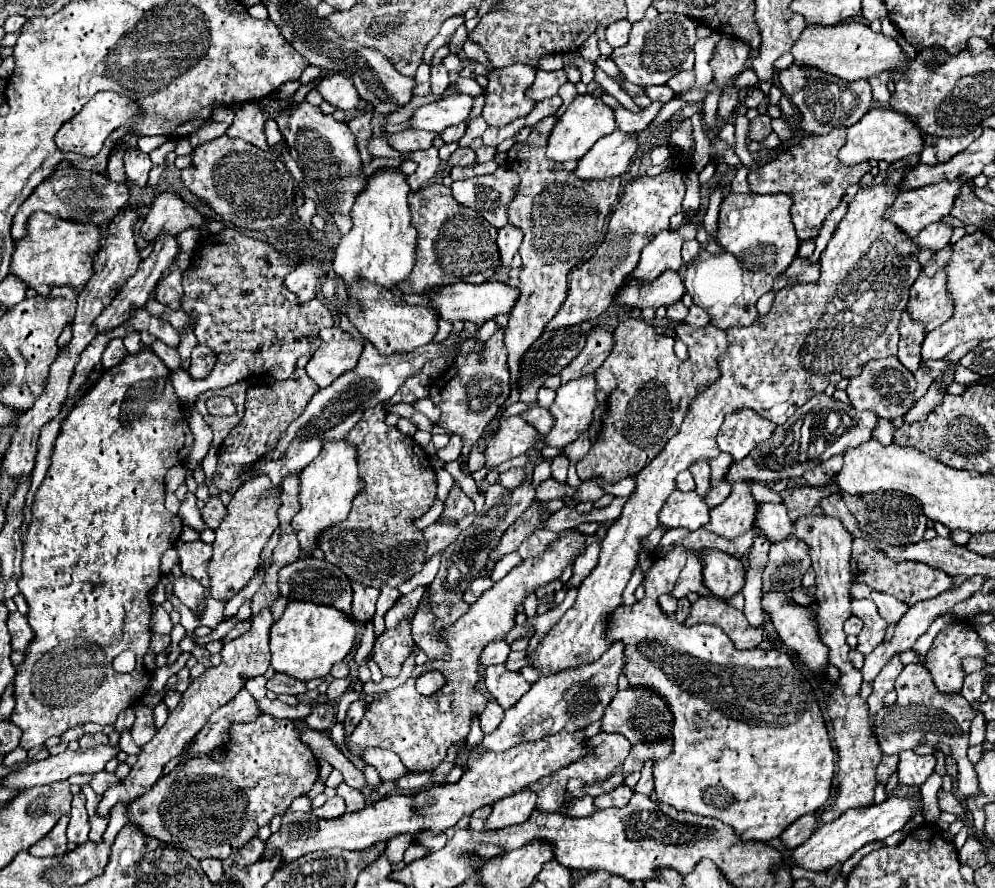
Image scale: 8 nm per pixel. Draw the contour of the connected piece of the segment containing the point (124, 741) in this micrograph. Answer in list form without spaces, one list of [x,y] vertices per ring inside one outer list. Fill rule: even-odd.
[[[125,729],[125,731],[121,733],[119,745],[121,745],[121,749],[123,749],[127,755],[139,755],[139,753],[141,753],[141,747],[135,745],[133,739],[131,739],[131,729]]]

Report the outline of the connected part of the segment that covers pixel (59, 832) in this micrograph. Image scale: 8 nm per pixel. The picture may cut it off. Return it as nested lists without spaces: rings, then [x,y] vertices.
[[[63,815],[57,825],[47,833],[47,837],[43,837],[39,843],[35,843],[29,853],[37,855],[37,857],[55,857],[55,855],[65,855],[67,853],[67,829],[69,823],[69,815]]]

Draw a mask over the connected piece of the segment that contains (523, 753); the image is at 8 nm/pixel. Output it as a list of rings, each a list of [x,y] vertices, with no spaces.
[[[473,717],[471,733],[467,735],[467,743],[473,747],[473,753],[469,759],[469,771],[463,773],[463,777],[457,783],[435,785],[417,795],[389,795],[371,807],[365,807],[355,813],[345,813],[331,821],[317,819],[313,813],[289,811],[283,817],[281,829],[265,841],[263,857],[271,857],[275,851],[281,851],[283,863],[291,863],[293,859],[311,851],[333,849],[333,847],[365,849],[377,841],[389,841],[391,837],[401,833],[411,833],[415,839],[419,831],[431,831],[437,835],[453,827],[461,817],[471,815],[475,809],[495,803],[507,795],[513,795],[523,787],[527,787],[529,783],[539,781],[541,777],[555,773],[557,769],[589,753],[585,731],[575,731],[575,733],[561,731],[557,735],[541,737],[537,741],[525,741],[525,745],[515,745],[505,753],[479,751],[481,737],[483,737],[483,731],[479,727],[479,717]]]

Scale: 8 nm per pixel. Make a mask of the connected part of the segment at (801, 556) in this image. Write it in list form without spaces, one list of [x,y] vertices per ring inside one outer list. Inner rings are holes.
[[[795,535],[773,543],[769,549],[769,563],[763,571],[763,593],[793,591],[801,587],[801,577],[811,567],[809,545]]]

